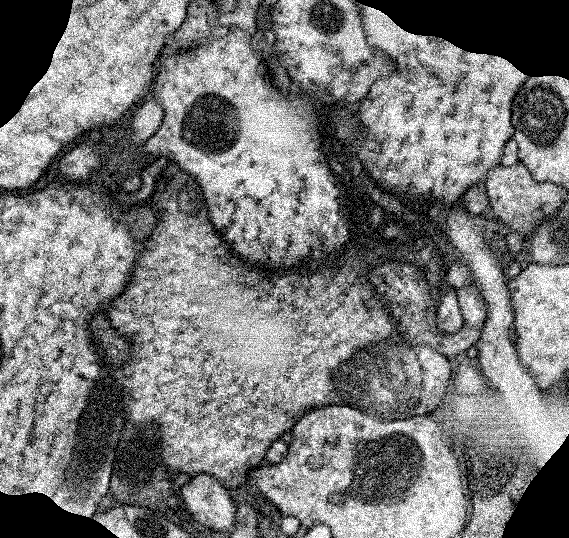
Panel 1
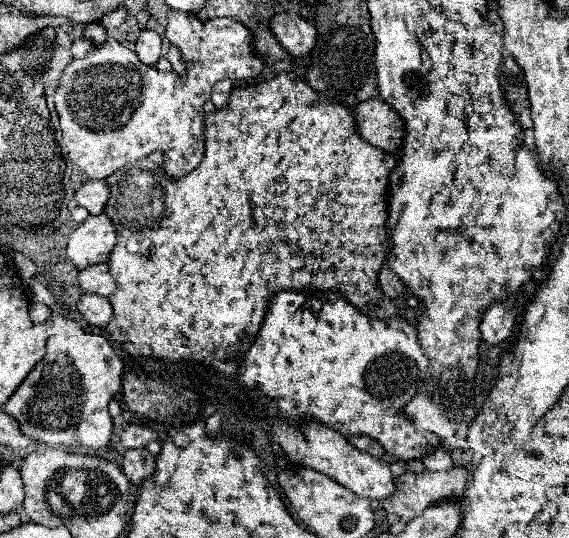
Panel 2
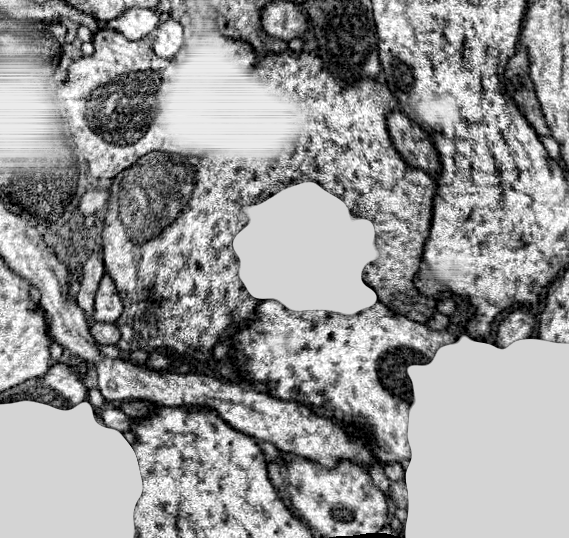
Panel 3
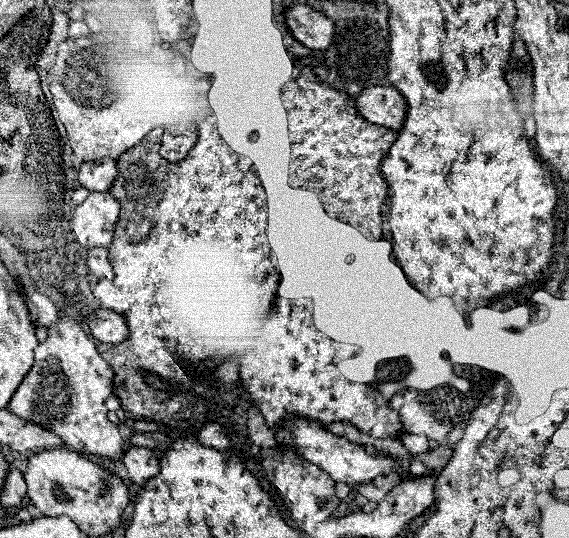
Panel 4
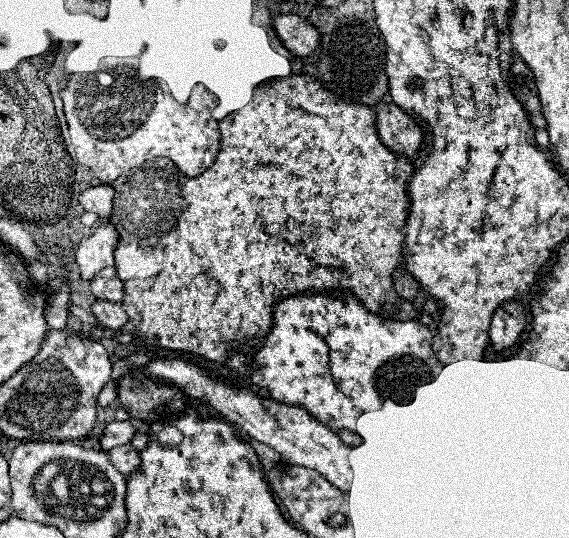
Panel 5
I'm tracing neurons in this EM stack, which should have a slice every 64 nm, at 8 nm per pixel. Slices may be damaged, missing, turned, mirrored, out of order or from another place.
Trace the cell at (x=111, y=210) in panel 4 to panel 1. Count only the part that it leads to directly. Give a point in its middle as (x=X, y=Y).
(x=474, y=312)

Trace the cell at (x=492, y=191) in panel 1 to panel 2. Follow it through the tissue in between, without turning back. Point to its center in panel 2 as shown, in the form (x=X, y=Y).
(x=135, y=436)

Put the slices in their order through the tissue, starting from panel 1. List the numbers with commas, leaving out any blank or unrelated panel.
1, 3, 5, 2, 4

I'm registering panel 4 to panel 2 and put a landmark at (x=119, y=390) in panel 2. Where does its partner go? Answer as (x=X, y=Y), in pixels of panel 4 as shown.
(x=116, y=396)

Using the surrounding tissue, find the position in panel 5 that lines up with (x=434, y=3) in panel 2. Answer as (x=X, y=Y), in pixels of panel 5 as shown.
(x=445, y=6)

